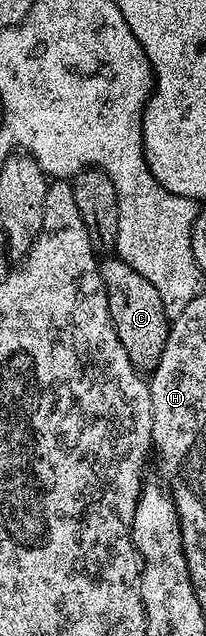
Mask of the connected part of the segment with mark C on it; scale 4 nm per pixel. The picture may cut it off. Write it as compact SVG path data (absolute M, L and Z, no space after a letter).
M111 258L103 259L102 281L108 294L108 306L112 314L112 322L116 326L116 334L132 366L143 374L153 373L155 366L160 362L160 356L164 354L164 346L168 342L171 321L164 310L164 302L160 302L160 294L156 294L156 286L144 278L144 274L136 274L132 266L128 266L122 260Z

